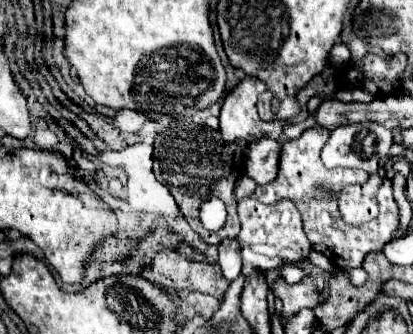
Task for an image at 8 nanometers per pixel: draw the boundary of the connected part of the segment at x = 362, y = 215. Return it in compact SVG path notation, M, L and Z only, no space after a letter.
M371 178L363 186L345 186L339 194L339 210L343 214L357 214L357 224L373 220L377 216L377 190L380 186L373 184Z

